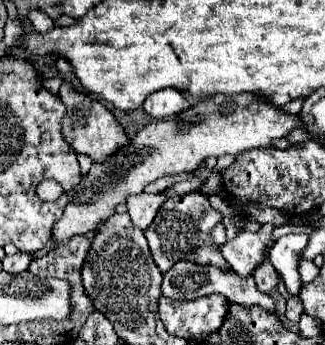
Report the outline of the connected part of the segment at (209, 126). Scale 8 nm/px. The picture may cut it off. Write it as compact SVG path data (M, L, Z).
M215 95L215 99L199 101L195 107L175 115L175 119L163 119L145 125L137 137L123 149L119 149L105 163L93 163L87 177L69 191L69 203L63 217L55 223L53 235L57 243L95 231L99 221L109 219L115 213L115 205L125 203L133 193L139 195L157 177L195 171L207 157L237 155L251 147L267 147L273 139L283 139L287 133L299 127L297 115L287 115L271 103L251 99L251 95Z

